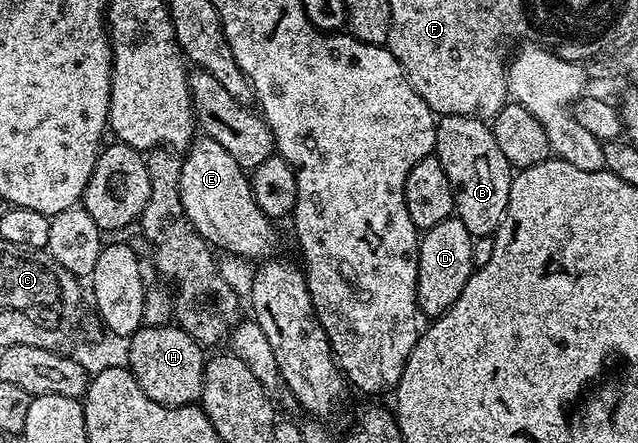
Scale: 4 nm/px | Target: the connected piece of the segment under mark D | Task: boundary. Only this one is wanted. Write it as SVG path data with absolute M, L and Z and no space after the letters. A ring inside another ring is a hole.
M456 218L440 222L421 233L416 249L418 261L418 306L423 317L442 316L460 298L460 290L468 282L474 264L475 237L470 235L468 226Z

